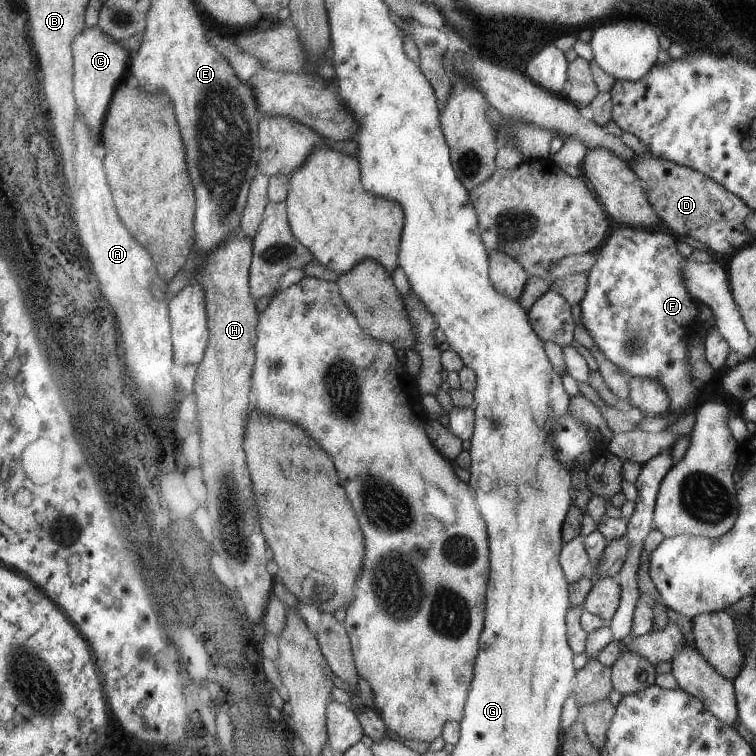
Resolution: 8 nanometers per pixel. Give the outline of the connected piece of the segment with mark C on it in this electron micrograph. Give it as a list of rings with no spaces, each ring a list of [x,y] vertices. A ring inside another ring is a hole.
[[[100,26],[82,30],[74,40],[75,102],[84,124],[90,128],[92,138],[101,138],[101,130],[106,118],[113,92],[128,74],[131,55]]]

